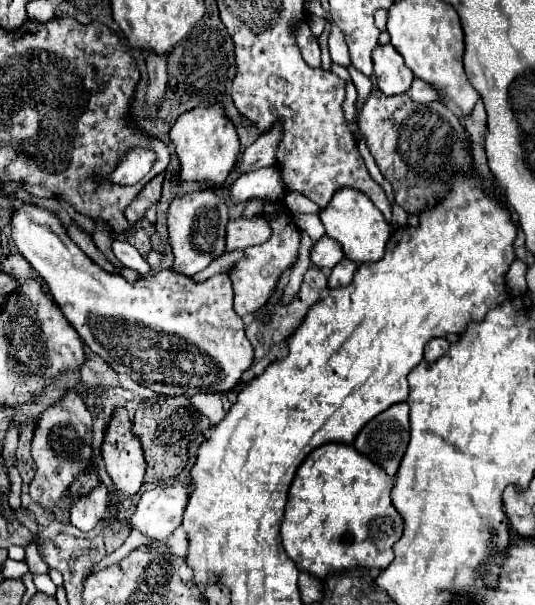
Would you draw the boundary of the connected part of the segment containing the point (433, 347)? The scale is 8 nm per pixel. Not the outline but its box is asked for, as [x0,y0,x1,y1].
[424,337,450,361]

